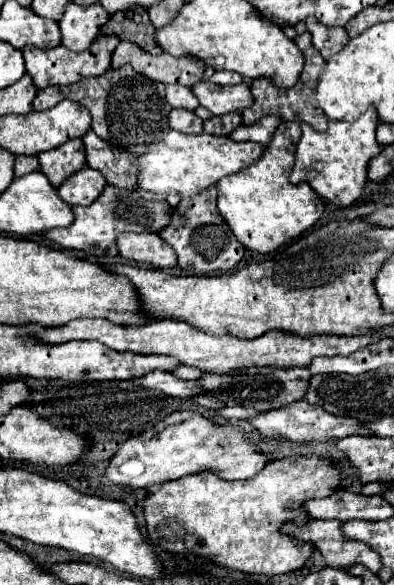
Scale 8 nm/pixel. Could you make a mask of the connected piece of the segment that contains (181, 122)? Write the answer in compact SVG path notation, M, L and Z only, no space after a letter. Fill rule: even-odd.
M173 109L169 113L169 125L171 129L189 133L189 135L203 133L203 121L193 111L187 111L187 109Z

